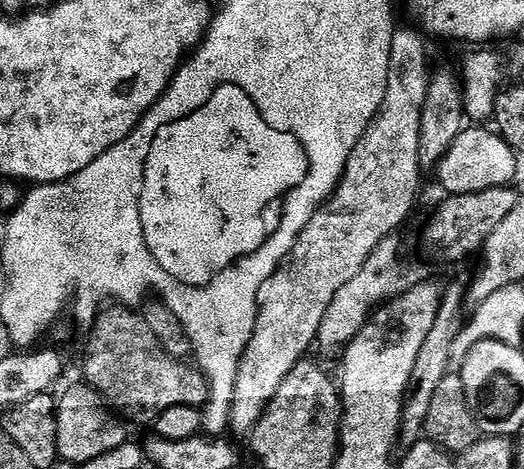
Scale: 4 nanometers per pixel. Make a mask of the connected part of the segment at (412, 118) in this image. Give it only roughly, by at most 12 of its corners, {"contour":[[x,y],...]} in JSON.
{"contour":[[392,34],[382,107],[258,289],[230,429],[251,434],[334,296],[409,217],[432,66]]}

